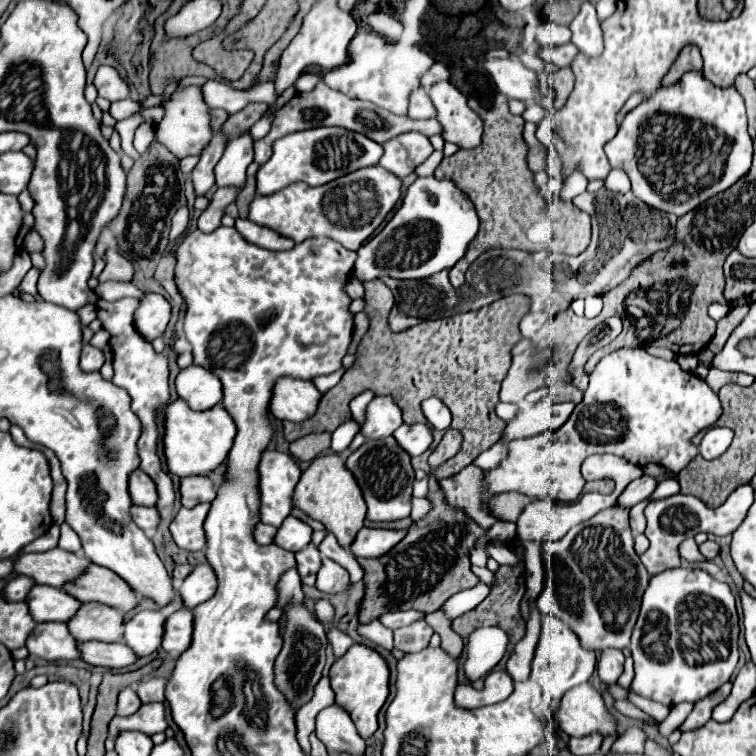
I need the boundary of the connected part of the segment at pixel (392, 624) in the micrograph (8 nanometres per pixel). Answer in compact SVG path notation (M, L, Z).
M394 610L394 612L382 614L378 620L380 620L386 628L396 630L396 628L406 626L406 624L410 624L410 622L414 622L414 620L420 620L420 618L422 618L422 612L418 612L418 610Z

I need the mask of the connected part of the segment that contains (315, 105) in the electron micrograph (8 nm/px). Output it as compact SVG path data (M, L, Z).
M320 80L312 92L298 92L284 106L280 106L276 110L270 132L264 138L260 138L260 140L254 142L254 162L264 164L272 156L272 142L274 140L278 140L278 138L282 138L282 136L286 136L290 132L318 128L318 126L342 126L342 128L348 128L352 132L360 132L360 134L368 136L370 140L374 140L378 144L384 144L390 138L394 138L394 136L398 136L402 132L410 132L410 130L422 132L426 136L438 134L438 122L434 118L414 120L414 118L410 118L406 114L404 116L392 114L392 112L388 112L384 108L378 108L376 104L348 98L346 94L342 94L342 92L326 86L324 80Z

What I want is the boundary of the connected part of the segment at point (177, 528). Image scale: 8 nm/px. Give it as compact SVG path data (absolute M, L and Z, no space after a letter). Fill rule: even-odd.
M196 504L194 508L180 508L176 518L170 522L170 534L178 548L188 552L204 550L204 520L210 510L210 504Z

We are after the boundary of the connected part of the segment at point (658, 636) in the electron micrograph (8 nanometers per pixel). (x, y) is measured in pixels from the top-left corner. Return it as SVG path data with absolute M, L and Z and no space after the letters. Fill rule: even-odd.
M680 566L652 576L642 598L638 622L632 630L634 680L630 690L664 706L676 706L680 702L702 700L728 682L738 662L736 640L740 632L738 614L732 608L736 606L730 586L718 582L704 570Z

